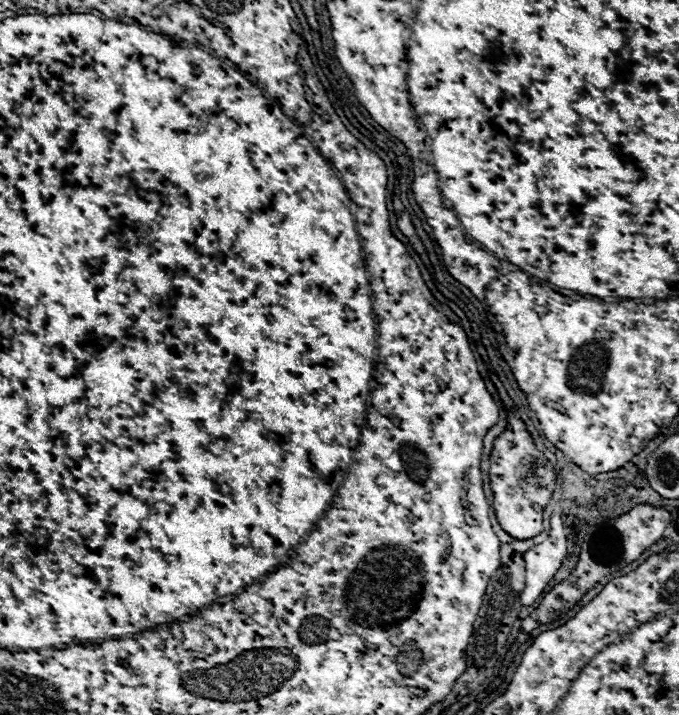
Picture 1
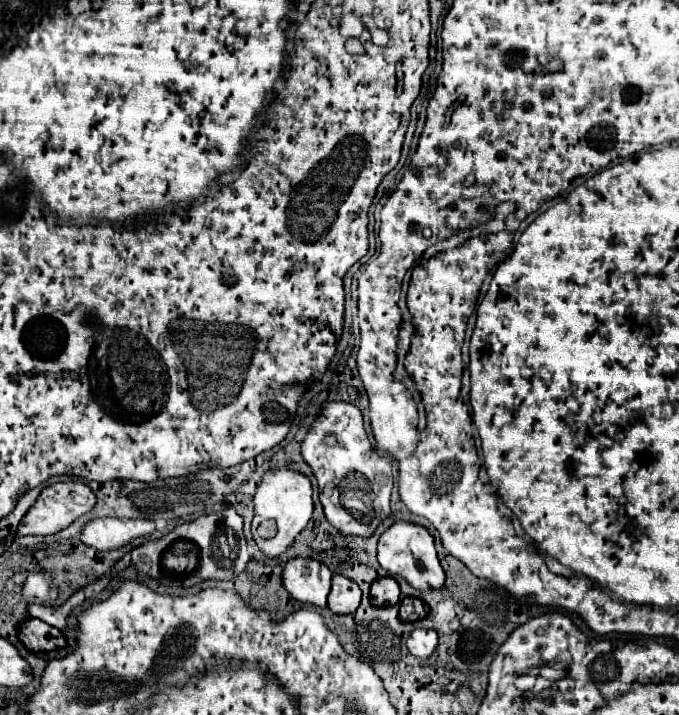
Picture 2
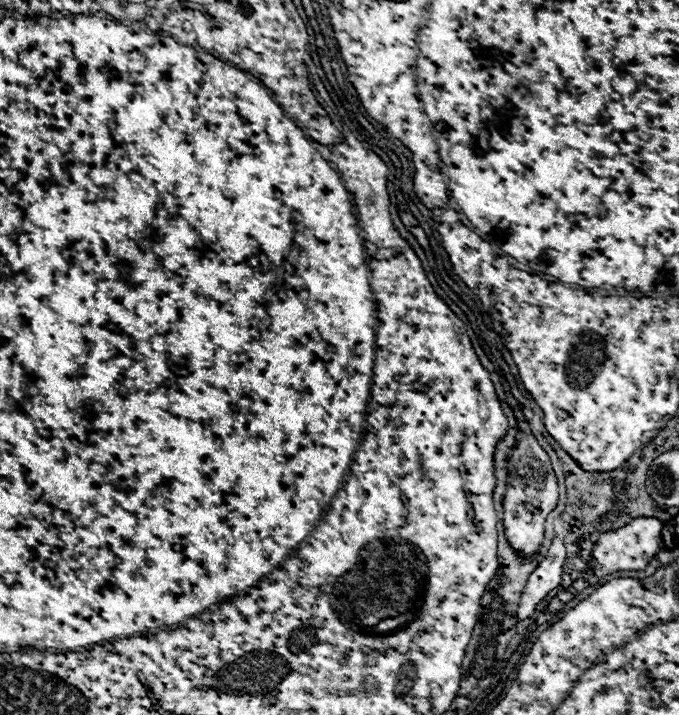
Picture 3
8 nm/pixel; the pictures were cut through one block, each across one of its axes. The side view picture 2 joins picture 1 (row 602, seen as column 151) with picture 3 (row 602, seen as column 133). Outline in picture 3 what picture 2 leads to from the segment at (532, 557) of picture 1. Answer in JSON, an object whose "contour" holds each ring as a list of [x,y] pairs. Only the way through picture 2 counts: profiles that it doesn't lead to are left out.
{"contour":[[[554,538],[548,548],[548,554],[538,564],[538,568],[532,572],[532,576],[528,578],[528,584],[520,596],[520,606],[518,606],[518,614],[516,614],[518,620],[530,618],[536,612],[538,602],[542,602],[544,596],[548,596],[554,588],[560,586],[564,558],[566,558],[566,548],[558,538]]]}

